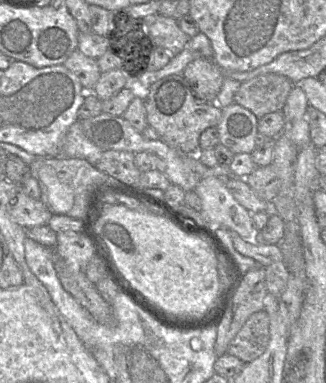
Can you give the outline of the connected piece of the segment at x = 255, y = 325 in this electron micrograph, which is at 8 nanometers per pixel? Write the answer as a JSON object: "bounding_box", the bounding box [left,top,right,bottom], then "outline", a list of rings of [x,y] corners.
{"bounding_box":[226,310,269,363],"outline":[[[263,310],[253,313],[230,341],[226,354],[249,363],[264,353],[269,341],[269,317]]]}

